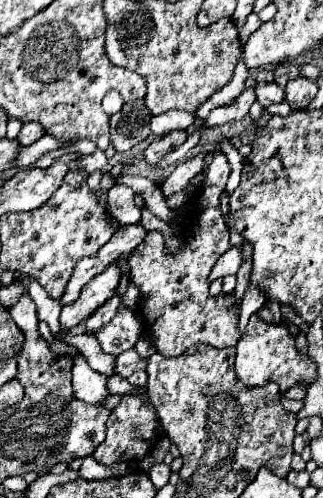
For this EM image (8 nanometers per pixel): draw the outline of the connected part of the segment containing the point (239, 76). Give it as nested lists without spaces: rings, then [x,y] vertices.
[[[240,60],[238,66],[236,66],[236,70],[234,70],[232,80],[230,80],[220,92],[216,92],[206,104],[202,104],[202,108],[195,113],[195,119],[202,119],[205,121],[214,108],[232,104],[232,100],[236,100],[236,98],[242,94],[244,84],[246,84],[246,78],[248,78],[248,68],[246,68],[244,60]]]

